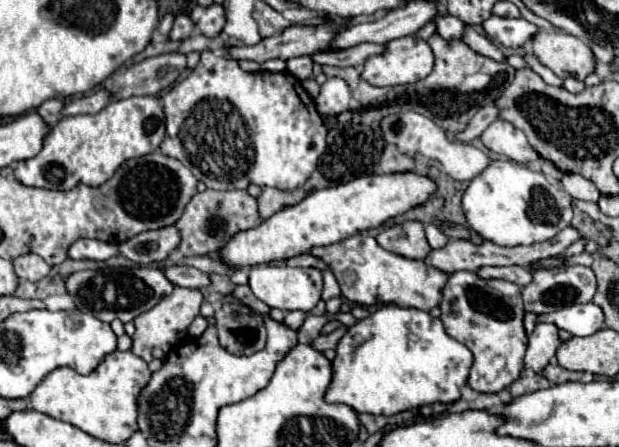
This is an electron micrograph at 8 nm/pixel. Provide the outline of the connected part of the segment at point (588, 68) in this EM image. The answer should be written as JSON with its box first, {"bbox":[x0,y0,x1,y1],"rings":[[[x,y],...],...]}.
{"bbox":[534,33,596,81],"rings":[[[536,33],[534,35],[534,55],[552,69],[558,77],[562,73],[570,73],[576,79],[584,81],[596,69],[596,57],[584,41],[578,37],[570,37],[568,33]]]}

